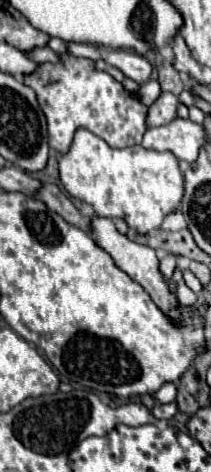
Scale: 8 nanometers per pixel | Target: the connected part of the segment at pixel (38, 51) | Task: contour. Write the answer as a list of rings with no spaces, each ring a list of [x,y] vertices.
[[[47,46],[42,48],[34,48],[34,50],[27,53],[27,56],[38,63],[56,63],[59,60],[57,54]]]

